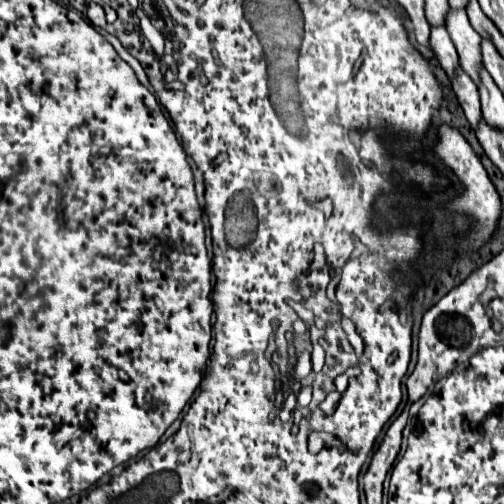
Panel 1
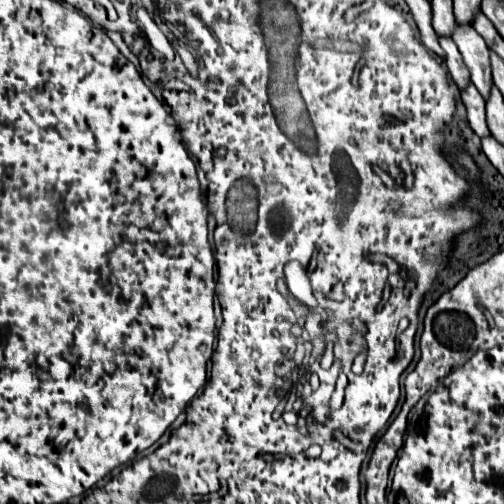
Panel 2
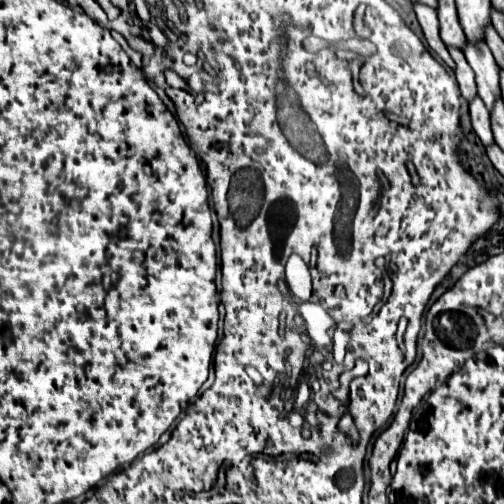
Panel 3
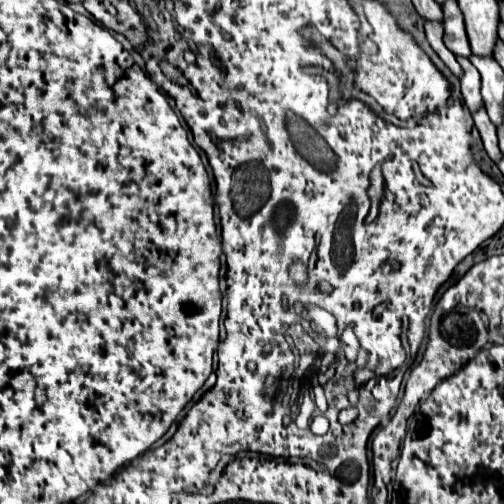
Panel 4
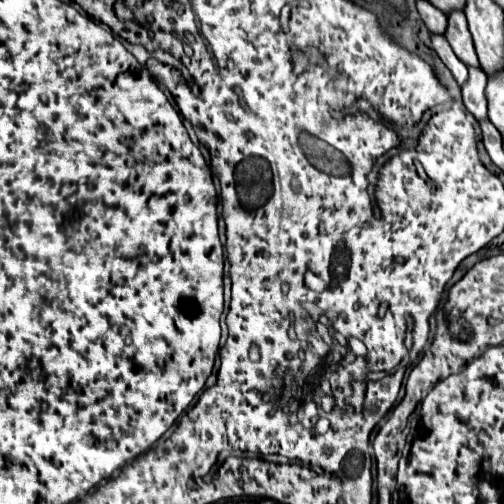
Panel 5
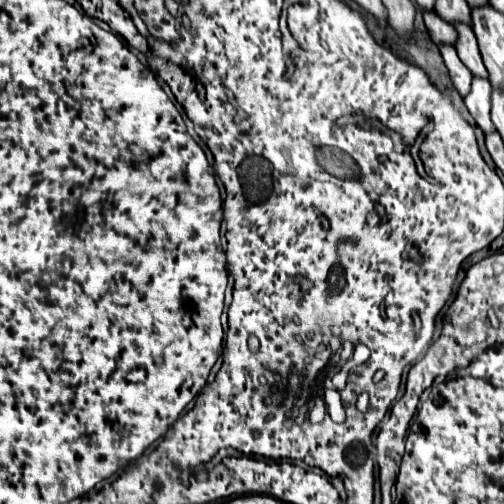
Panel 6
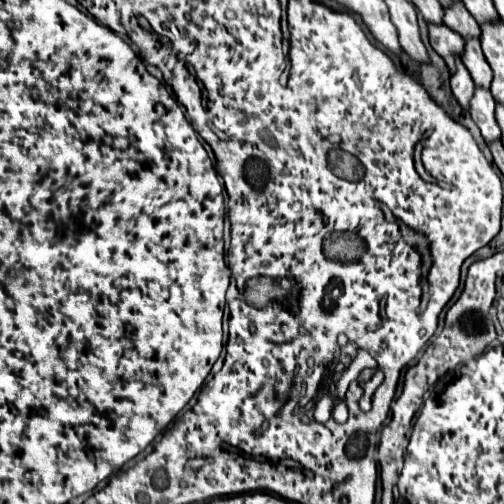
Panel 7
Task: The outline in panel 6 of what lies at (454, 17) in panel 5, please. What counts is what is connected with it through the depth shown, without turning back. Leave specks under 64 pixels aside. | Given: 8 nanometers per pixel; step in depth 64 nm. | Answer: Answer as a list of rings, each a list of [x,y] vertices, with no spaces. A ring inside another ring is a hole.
[[[456,24],[458,30],[458,42],[456,42],[456,50],[460,60],[464,62],[464,66],[480,78],[488,78],[488,70],[484,68],[478,44],[476,44],[476,36],[472,32],[472,28],[468,28],[466,24]]]

